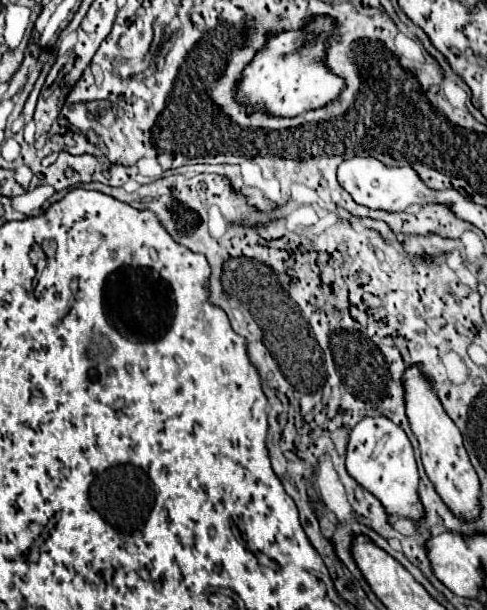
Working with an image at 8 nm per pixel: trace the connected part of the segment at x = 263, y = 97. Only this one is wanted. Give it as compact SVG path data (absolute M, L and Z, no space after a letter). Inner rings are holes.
M319 17L303 33L295 31L269 37L267 45L243 71L243 79L239 83L239 101L245 103L249 111L263 109L271 115L295 117L309 109L323 107L325 103L335 99L343 89L343 79L329 73L327 67L321 63L325 55L325 35L329 35L331 31L333 21ZM313 33L317 33L319 39L313 39Z

